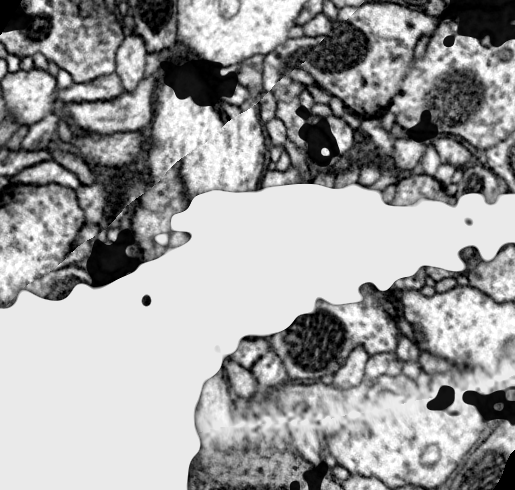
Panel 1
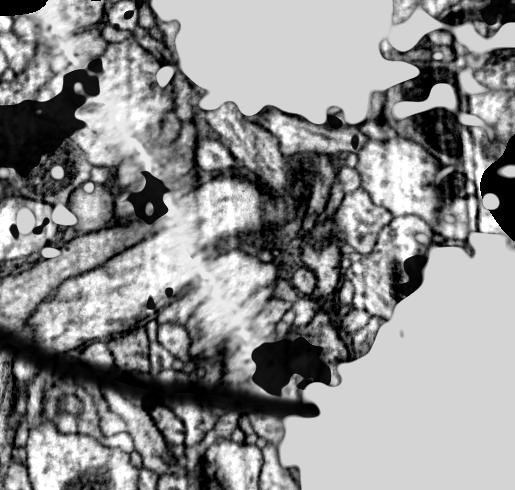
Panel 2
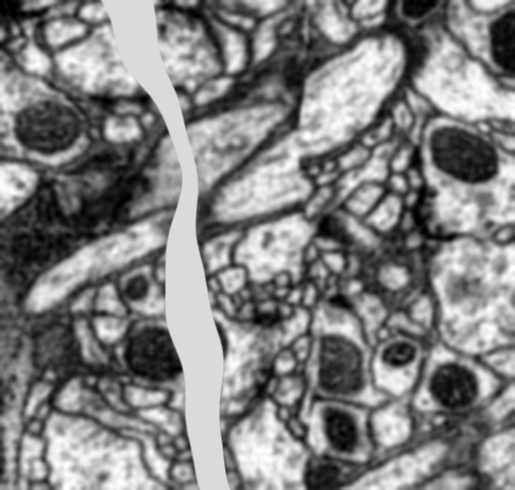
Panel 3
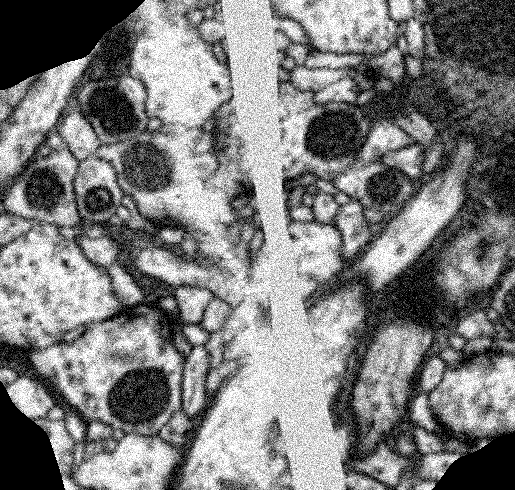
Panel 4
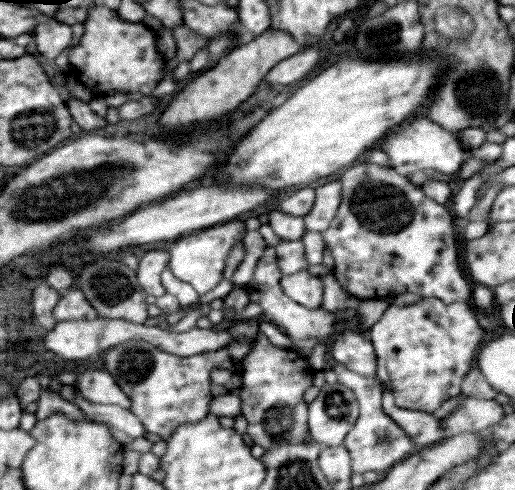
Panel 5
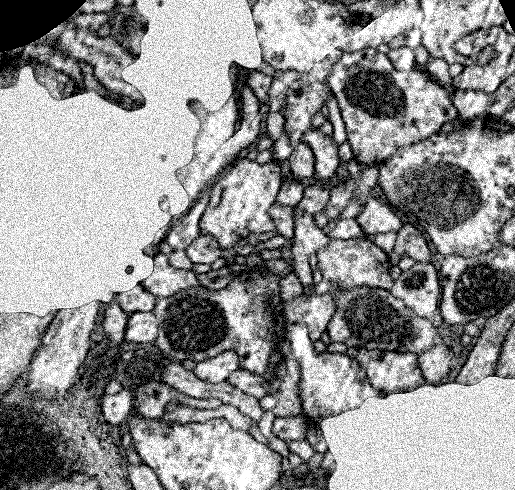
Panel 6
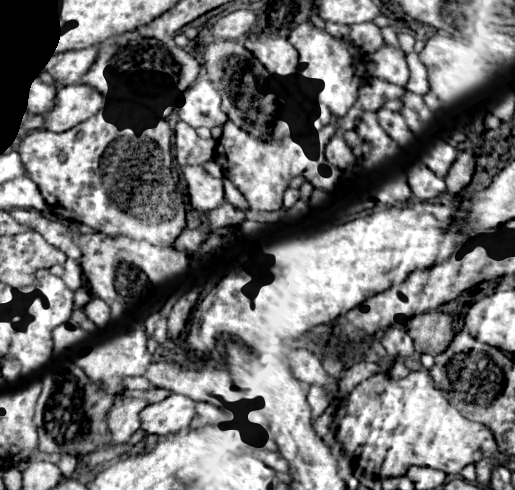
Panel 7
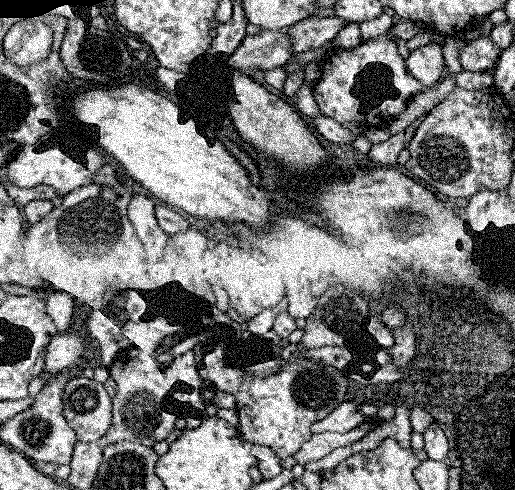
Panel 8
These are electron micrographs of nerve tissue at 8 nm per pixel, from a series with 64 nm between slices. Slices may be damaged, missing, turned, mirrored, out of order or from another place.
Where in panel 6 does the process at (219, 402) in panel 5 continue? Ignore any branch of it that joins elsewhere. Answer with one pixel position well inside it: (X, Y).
(314, 312)

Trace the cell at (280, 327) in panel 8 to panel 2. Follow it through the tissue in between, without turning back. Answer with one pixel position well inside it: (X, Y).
(175, 339)

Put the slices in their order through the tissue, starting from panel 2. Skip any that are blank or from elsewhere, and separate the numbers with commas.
2, 7, 6, 1, 3, 4, 8, 5

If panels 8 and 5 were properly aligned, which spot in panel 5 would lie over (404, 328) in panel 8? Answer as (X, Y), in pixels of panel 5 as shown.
(46, 298)

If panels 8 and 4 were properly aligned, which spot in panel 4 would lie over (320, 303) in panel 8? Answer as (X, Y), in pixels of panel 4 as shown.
(370, 206)

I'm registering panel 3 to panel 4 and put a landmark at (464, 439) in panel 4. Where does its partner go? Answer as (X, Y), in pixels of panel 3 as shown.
(199, 18)

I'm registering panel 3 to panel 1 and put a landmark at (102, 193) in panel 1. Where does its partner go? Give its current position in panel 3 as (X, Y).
(238, 93)

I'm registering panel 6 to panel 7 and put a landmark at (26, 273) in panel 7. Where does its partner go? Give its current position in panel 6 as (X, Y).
(478, 51)

